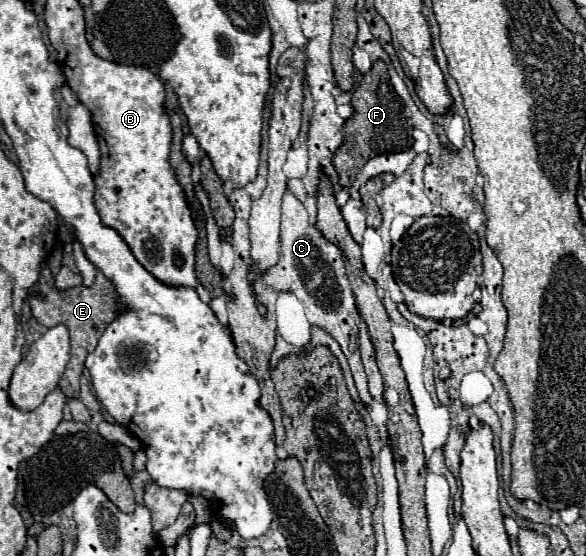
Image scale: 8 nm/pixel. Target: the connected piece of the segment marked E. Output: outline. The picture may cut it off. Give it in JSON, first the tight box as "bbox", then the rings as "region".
{"bbox":[29,265,125,399],"region":[[[43,265],[39,281],[29,289],[29,305],[31,305],[33,317],[43,327],[49,329],[49,327],[55,327],[55,325],[65,325],[69,329],[71,361],[67,363],[67,369],[65,369],[65,373],[59,381],[59,389],[65,393],[65,397],[77,399],[79,397],[79,377],[81,377],[83,363],[85,363],[85,357],[87,357],[89,349],[95,349],[95,345],[99,343],[99,337],[103,335],[107,325],[111,321],[115,321],[125,311],[125,305],[119,301],[119,293],[117,293],[115,285],[101,271],[97,271],[95,283],[91,287],[79,285],[75,289],[59,291],[55,287],[55,279],[53,279],[51,271],[47,269],[47,265]]]}

